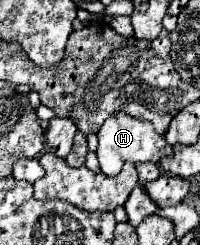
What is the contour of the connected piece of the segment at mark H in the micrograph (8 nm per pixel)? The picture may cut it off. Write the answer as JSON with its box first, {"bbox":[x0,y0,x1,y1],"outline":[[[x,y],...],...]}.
{"bbox":[98,111,172,177],"outline":[[[122,111],[110,115],[98,131],[98,161],[100,161],[102,173],[108,177],[118,175],[126,161],[130,161],[130,163],[158,163],[162,157],[166,157],[170,153],[172,153],[172,147],[166,143],[164,135],[156,133],[156,129],[150,121],[130,117]]]}

